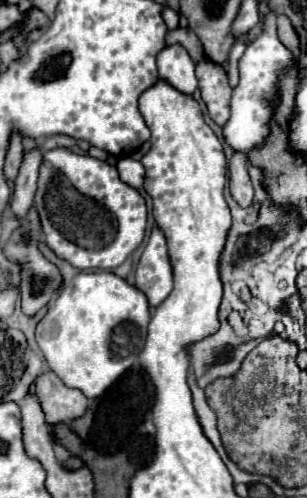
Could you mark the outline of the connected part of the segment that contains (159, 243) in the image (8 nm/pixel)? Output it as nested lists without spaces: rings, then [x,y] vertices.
[[[154,227],[136,267],[136,287],[142,289],[150,307],[158,307],[172,291],[172,265],[166,251],[164,233]]]

